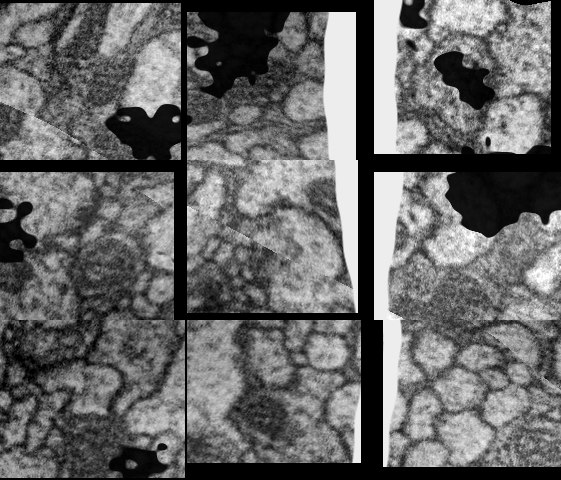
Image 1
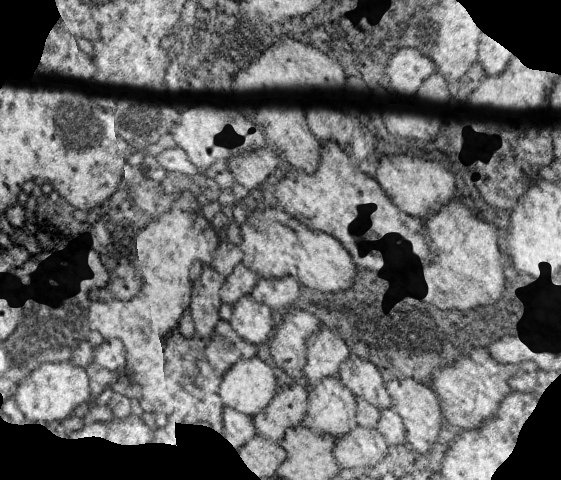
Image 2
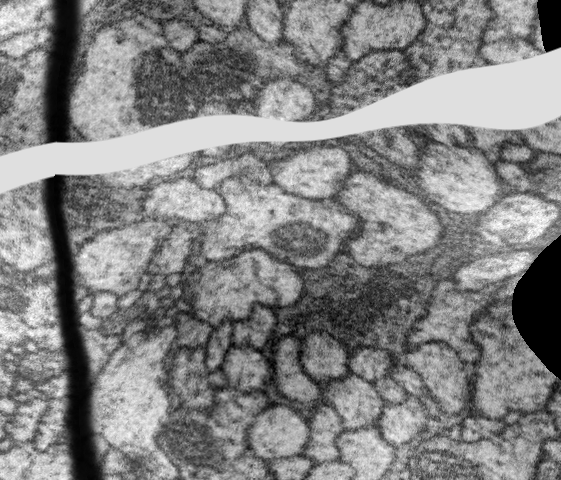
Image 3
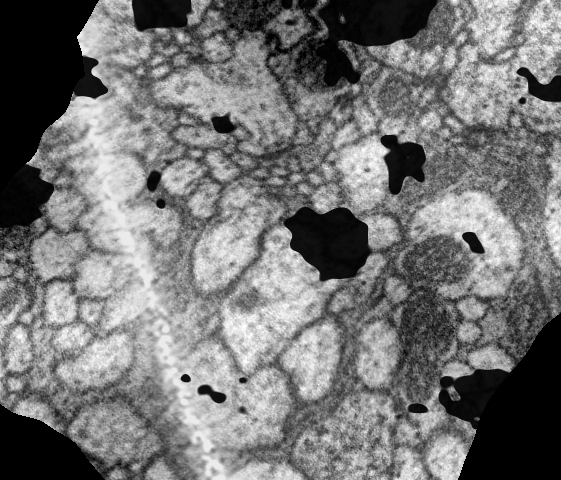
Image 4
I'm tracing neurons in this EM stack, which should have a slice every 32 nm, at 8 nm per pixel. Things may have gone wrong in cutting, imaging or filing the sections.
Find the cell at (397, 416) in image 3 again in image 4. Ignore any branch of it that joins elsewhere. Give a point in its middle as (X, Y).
(60, 306)

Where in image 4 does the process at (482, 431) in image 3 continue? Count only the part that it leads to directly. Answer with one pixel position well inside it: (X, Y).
(16, 348)

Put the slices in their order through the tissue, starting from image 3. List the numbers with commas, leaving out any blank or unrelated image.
3, 1, 2, 4

